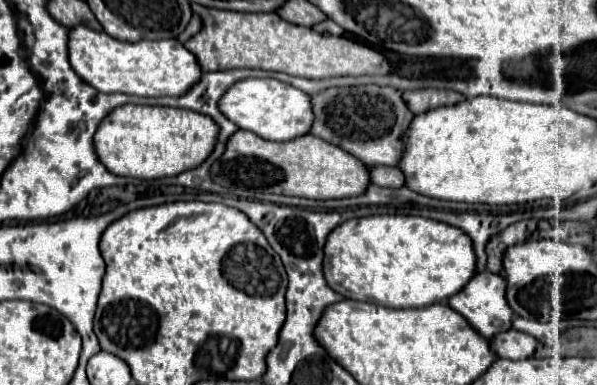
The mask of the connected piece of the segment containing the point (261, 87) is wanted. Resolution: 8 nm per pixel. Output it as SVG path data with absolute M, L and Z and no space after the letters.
M242 79L234 83L234 87L230 87L220 99L220 111L240 129L252 131L270 141L290 141L308 135L314 123L310 95L278 79Z

